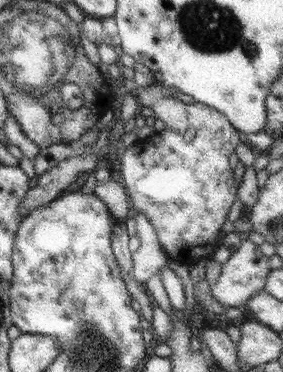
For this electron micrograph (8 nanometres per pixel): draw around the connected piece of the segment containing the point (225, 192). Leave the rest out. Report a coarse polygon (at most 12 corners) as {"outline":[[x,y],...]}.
{"outline":[[159,86],[120,162],[131,215],[190,268],[220,247],[242,135]]}

